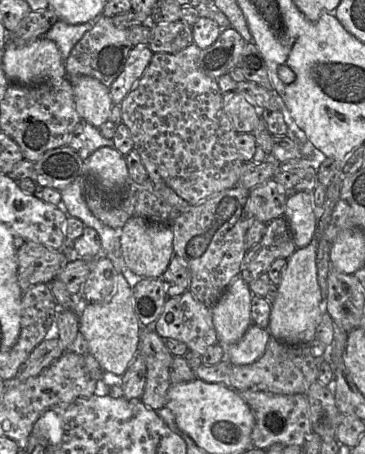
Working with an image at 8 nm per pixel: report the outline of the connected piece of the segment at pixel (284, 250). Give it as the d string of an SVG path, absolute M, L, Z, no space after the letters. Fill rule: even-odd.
M282 216L270 221L259 243L247 250L240 267L240 276L247 284L267 273L277 258L288 259L296 250L287 219Z

